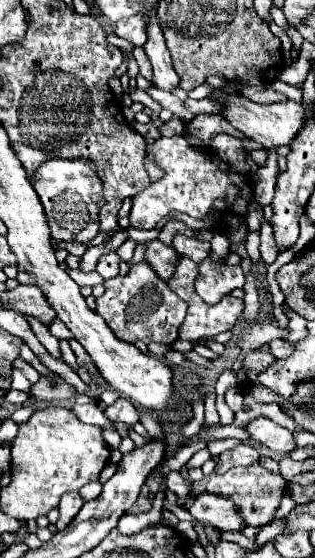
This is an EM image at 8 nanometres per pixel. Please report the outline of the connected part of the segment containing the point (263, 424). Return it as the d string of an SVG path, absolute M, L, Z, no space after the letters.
M255 418L255 420L247 422L245 430L247 430L249 438L265 444L273 452L289 454L295 448L293 434L287 428L281 428L279 424L271 422L269 418Z

